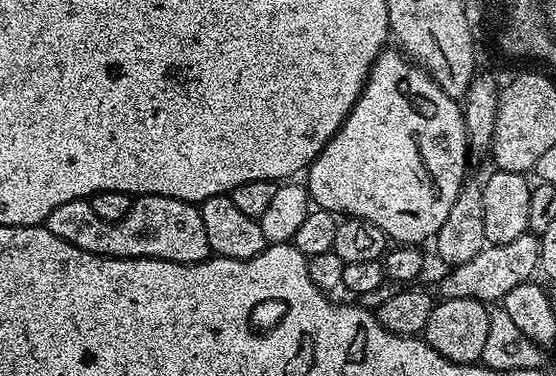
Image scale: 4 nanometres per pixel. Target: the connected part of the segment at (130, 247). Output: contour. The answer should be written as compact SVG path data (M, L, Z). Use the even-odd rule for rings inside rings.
M138 196L133 199L130 210L126 210L126 218L118 222L102 222L98 214L94 214L91 203L87 199L62 202L58 210L50 210L44 219L43 227L50 230L50 234L58 234L62 242L70 242L90 254L99 256L113 256L114 258L154 258L166 262L179 264L197 264L209 259L213 255L210 250L210 241L206 238L206 230L202 227L202 214L197 205L165 196Z

